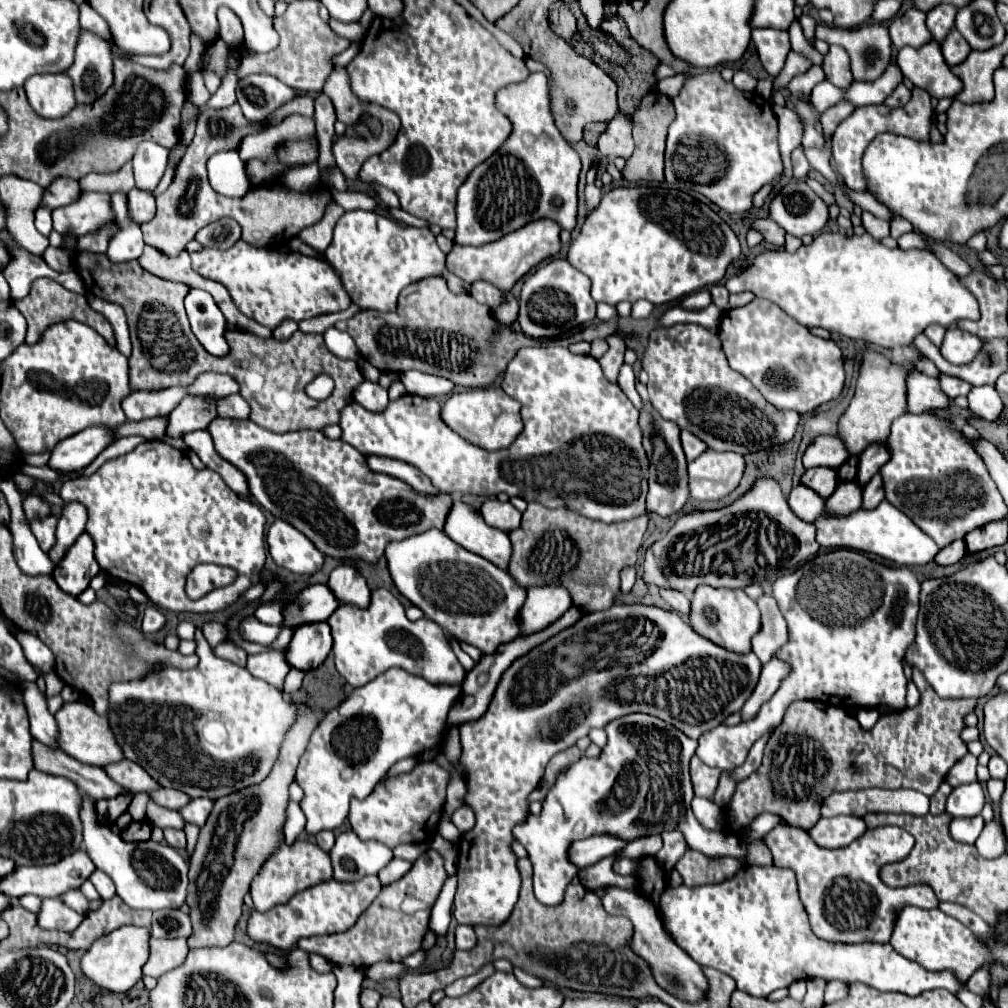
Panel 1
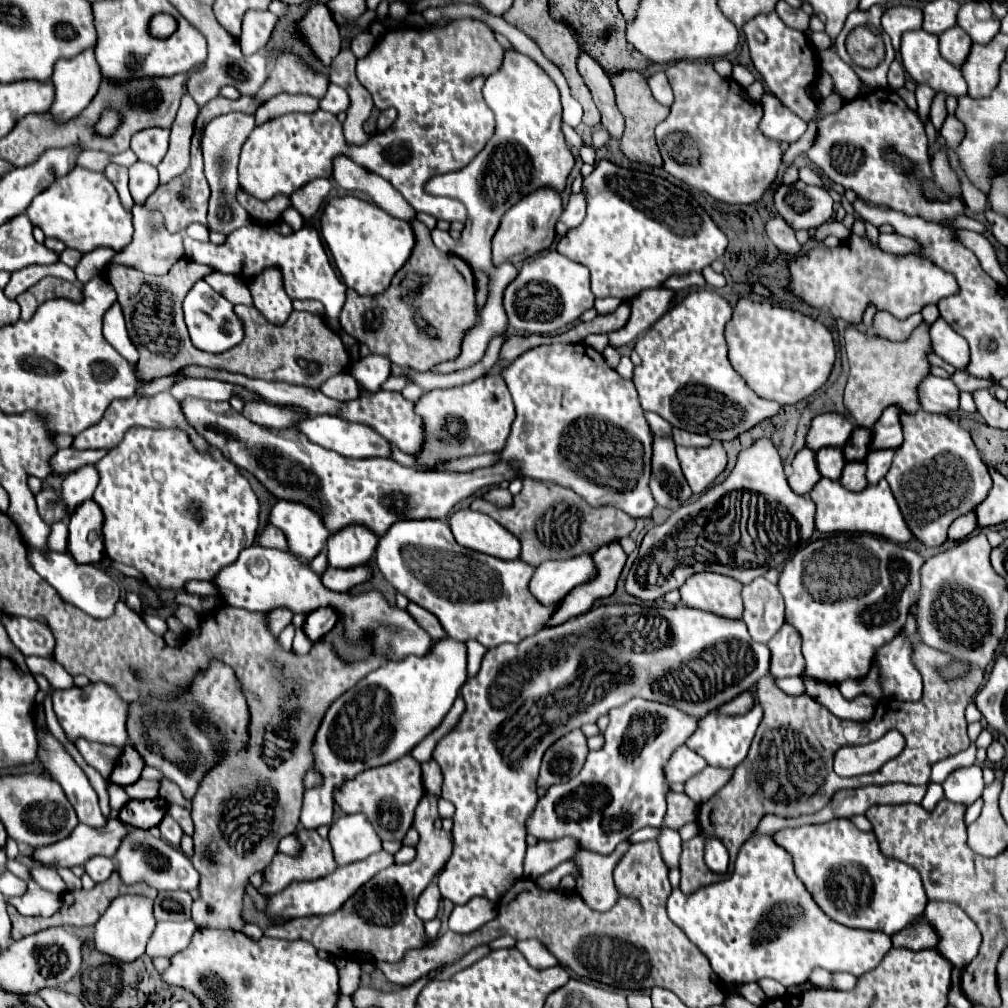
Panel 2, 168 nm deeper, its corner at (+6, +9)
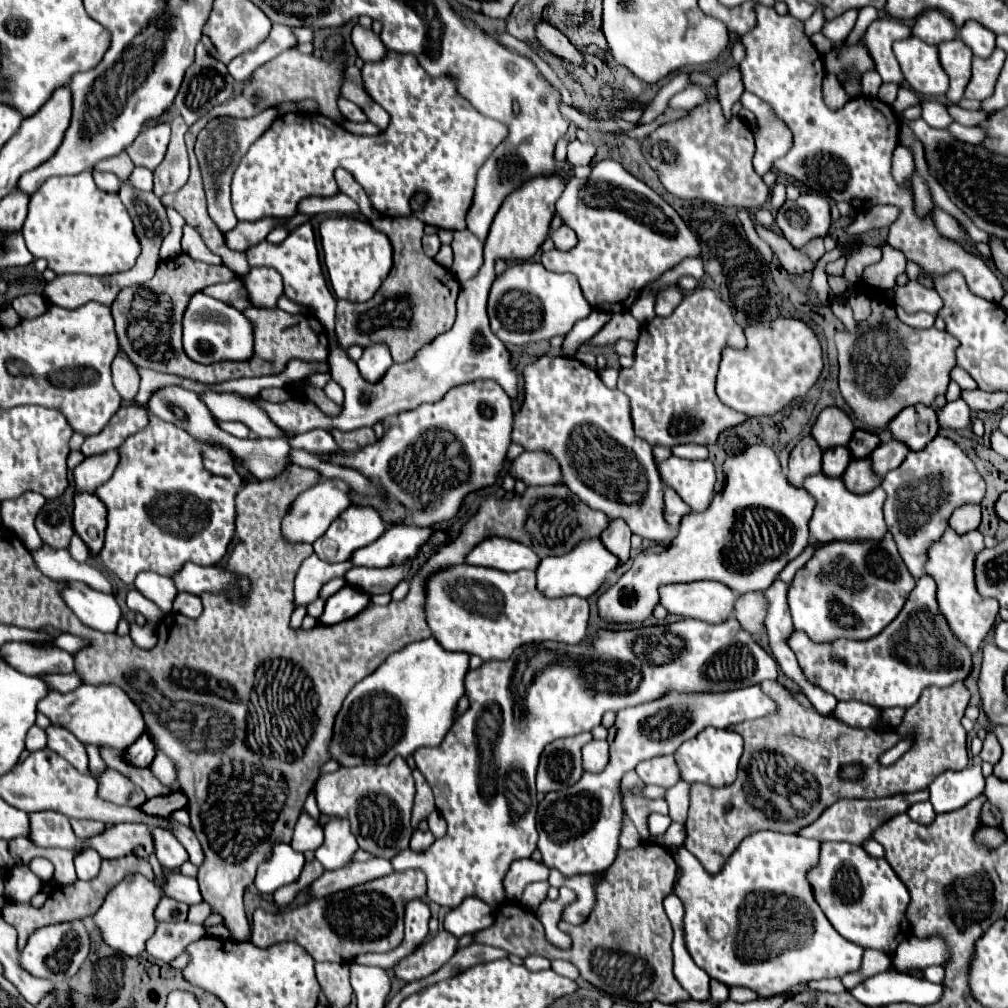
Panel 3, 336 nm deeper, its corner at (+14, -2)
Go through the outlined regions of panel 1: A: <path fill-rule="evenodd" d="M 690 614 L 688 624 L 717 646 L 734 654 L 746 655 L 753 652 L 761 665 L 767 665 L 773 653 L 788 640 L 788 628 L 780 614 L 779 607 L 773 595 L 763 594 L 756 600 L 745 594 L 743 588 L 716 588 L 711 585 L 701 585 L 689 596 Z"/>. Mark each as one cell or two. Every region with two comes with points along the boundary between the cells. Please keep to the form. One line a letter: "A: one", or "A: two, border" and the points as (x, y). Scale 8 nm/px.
A: two, border (757, 601), (761, 628), (751, 639), (752, 651)

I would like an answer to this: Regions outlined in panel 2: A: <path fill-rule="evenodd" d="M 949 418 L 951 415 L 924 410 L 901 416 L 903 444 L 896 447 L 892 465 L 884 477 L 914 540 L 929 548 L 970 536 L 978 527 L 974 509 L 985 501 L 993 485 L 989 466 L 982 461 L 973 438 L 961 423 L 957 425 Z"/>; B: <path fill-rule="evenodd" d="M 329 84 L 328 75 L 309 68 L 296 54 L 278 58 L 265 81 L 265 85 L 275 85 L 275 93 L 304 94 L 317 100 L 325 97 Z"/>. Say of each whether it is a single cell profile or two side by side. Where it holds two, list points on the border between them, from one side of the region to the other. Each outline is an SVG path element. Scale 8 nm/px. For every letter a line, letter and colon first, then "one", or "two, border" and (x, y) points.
A: two, border (973, 510), (961, 514), (948, 527), (948, 539)
B: one

